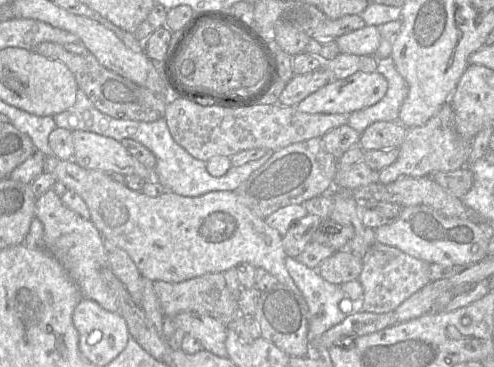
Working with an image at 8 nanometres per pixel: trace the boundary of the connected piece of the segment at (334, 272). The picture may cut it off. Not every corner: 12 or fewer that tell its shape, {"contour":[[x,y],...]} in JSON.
{"contour":[[344,249],[323,260],[316,270],[340,286],[358,280],[362,260]]}

